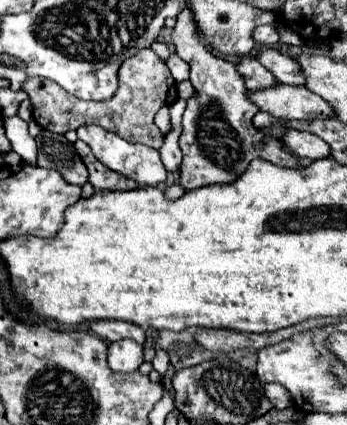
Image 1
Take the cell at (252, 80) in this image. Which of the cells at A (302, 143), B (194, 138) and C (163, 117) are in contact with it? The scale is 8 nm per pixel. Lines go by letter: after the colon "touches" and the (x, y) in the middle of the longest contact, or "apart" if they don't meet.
A: apart
B: touches (242, 77)
C: apart

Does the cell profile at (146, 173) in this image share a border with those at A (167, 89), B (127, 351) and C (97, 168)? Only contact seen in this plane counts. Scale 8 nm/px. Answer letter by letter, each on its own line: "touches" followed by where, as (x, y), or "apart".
A: touches (118, 135)
B: apart
C: touches (107, 166)

